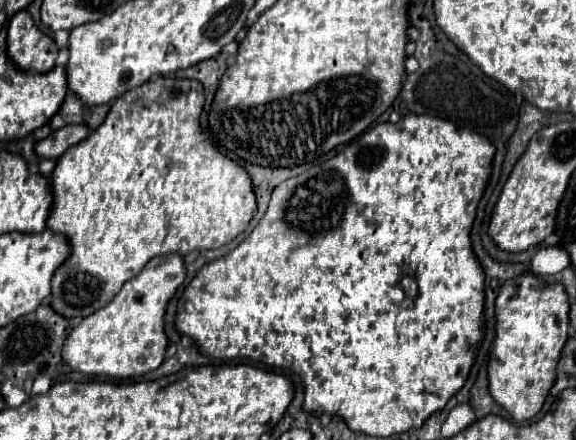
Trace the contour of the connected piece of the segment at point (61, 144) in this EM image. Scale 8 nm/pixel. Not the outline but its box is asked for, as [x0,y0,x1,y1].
[36,124,90,158]

